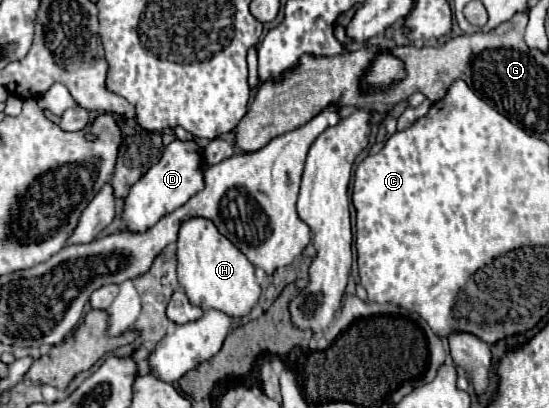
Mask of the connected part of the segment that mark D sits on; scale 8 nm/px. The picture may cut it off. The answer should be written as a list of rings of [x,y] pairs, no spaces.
[[[193,138],[187,142],[173,140],[163,150],[161,160],[155,166],[151,166],[145,172],[145,176],[141,176],[141,180],[137,180],[137,184],[133,184],[131,192],[127,194],[125,204],[123,204],[123,212],[121,212],[123,228],[129,232],[149,230],[159,218],[173,212],[181,204],[185,204],[203,186],[205,184],[203,184],[203,166],[201,166],[199,146],[195,144]]]

